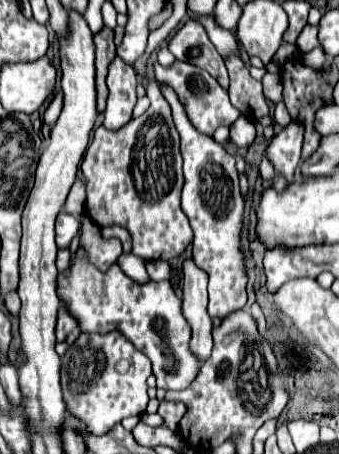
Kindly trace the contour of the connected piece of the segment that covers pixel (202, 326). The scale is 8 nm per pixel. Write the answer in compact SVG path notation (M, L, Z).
M183 263L183 317L191 325L191 353L199 363L211 355L211 317L207 313L207 275L193 263Z

